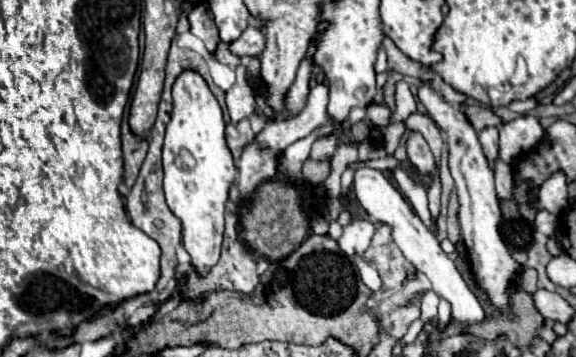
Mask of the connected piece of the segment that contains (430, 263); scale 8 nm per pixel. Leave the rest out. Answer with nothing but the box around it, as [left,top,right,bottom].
[354,168,484,326]

